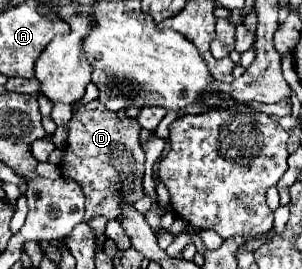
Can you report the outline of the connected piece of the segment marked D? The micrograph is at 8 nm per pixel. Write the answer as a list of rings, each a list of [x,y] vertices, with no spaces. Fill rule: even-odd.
[[[97,99],[75,109],[69,123],[61,175],[81,185],[87,199],[85,221],[95,217],[113,219],[117,213],[121,213],[123,203],[135,203],[135,199],[143,197],[145,153],[139,145],[139,131],[141,127],[137,121],[129,119],[125,111],[113,113]]]

